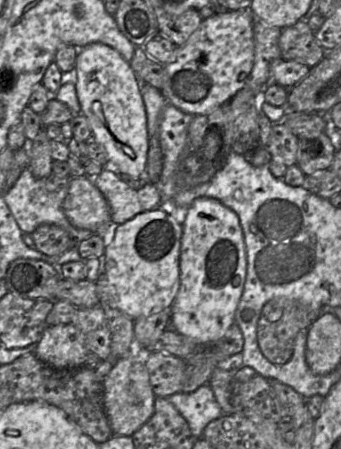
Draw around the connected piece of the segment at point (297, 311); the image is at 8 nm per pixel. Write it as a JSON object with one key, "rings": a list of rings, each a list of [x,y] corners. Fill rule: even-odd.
{"rings":[[[276,298],[268,301],[262,308],[257,325],[257,340],[265,358],[273,364],[282,365],[292,356],[295,338],[299,331],[308,329],[322,314],[309,305],[287,298]]]}

